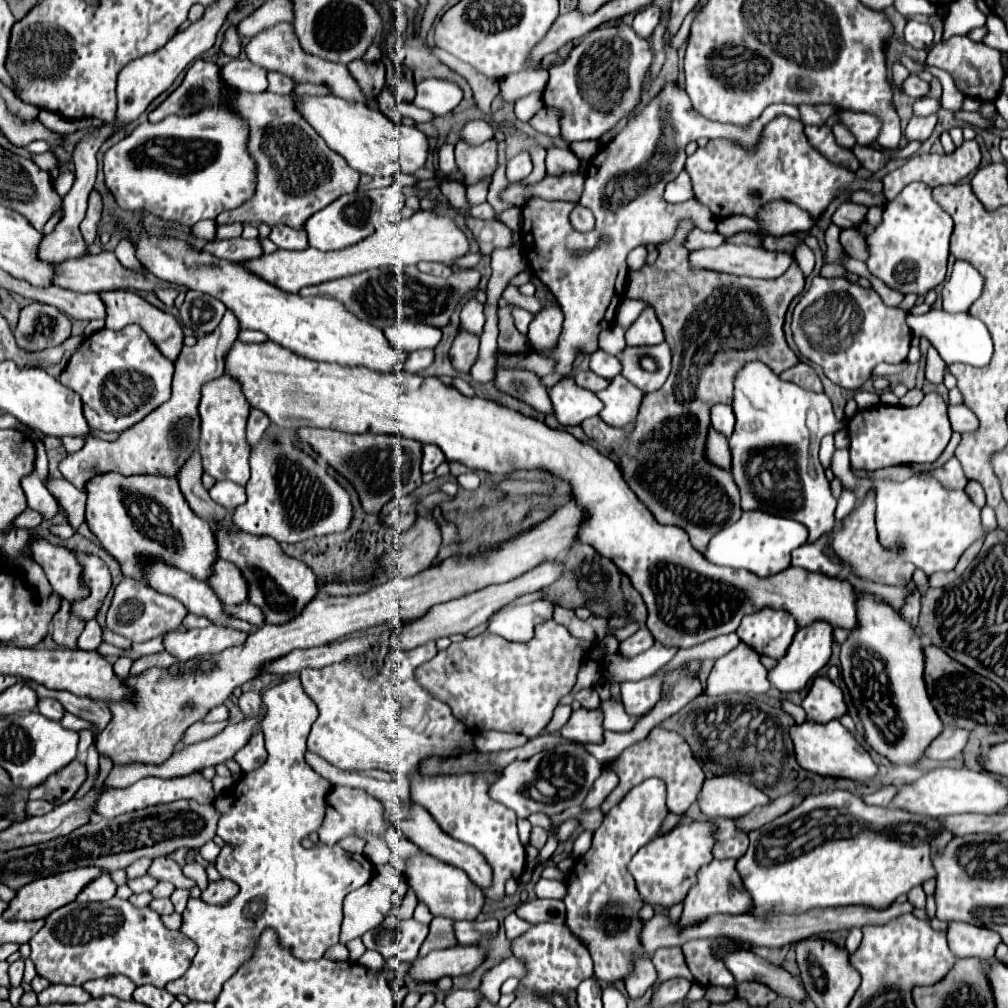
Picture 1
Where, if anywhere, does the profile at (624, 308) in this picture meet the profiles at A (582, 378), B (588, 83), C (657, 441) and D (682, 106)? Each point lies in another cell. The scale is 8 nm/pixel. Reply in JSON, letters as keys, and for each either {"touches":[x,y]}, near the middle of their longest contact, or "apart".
{"A":"apart","B":"apart","C":{"touches":[638,299]},"D":{"touches":[616,310]}}

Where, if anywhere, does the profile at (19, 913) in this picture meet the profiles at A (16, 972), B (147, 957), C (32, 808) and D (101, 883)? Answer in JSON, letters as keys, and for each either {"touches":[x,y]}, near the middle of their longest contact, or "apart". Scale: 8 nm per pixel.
{"A":"apart","B":{"touches":[59,907]},"C":"apart","D":{"touches":[87,885]}}

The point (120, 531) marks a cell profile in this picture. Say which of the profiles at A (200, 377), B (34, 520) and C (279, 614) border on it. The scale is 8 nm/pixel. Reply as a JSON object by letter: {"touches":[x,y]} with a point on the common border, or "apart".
{"A":{"touches":[127,476]},"B":"apart","C":{"touches":[216,543]}}

